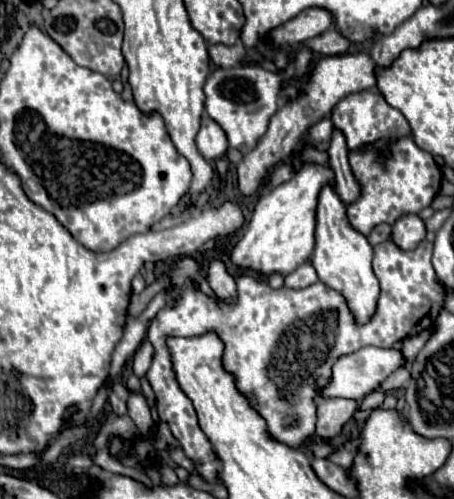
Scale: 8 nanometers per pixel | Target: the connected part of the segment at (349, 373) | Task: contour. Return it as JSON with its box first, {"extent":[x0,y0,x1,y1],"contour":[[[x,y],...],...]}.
{"extent":[324,346,406,400],"contour":[[[366,346],[350,356],[342,356],[334,368],[332,368],[332,382],[328,388],[324,388],[324,396],[334,398],[354,398],[354,400],[362,400],[366,394],[374,392],[394,370],[406,366],[406,358],[402,356],[400,350],[396,348],[376,348],[376,346]]]}

